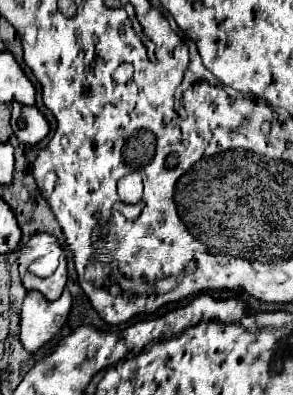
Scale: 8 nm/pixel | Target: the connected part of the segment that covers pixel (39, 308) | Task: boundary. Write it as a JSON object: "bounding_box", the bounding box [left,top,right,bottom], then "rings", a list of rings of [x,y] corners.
{"bounding_box":[20,292,70,354],"rings":[[[28,292],[20,310],[20,342],[26,352],[36,354],[40,348],[50,344],[62,330],[70,314],[70,292],[50,302],[40,292]]]}

